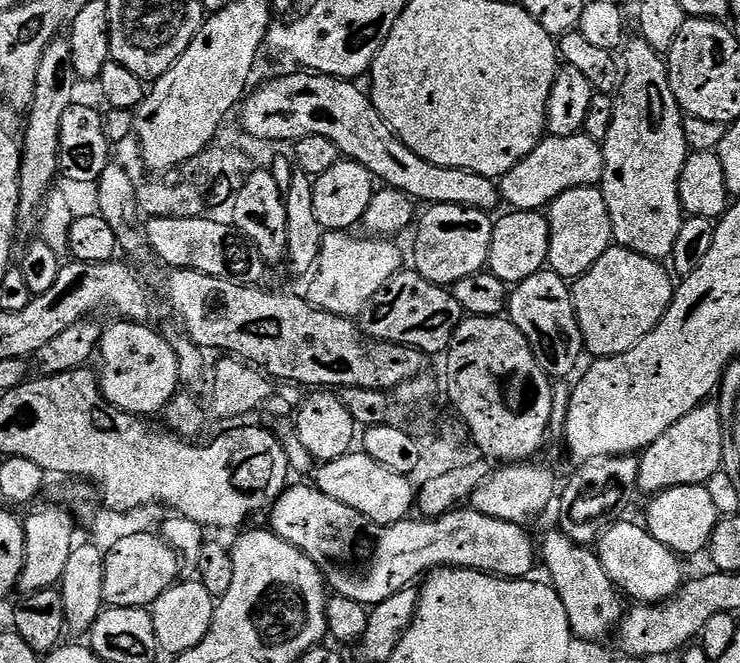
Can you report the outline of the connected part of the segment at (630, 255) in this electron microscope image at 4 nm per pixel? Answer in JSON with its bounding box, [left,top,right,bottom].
[571,246,674,358]

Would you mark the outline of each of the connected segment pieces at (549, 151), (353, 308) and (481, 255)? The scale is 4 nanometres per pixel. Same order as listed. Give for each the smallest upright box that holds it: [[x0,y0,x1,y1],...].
[[499,133,604,211],[306,231,401,317],[412,204,493,286]]

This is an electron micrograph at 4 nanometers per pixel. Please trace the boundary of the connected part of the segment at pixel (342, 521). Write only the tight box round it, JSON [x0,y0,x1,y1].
[266,483,538,608]

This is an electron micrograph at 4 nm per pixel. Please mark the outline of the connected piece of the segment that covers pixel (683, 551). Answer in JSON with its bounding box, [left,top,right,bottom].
[648,484,722,558]

